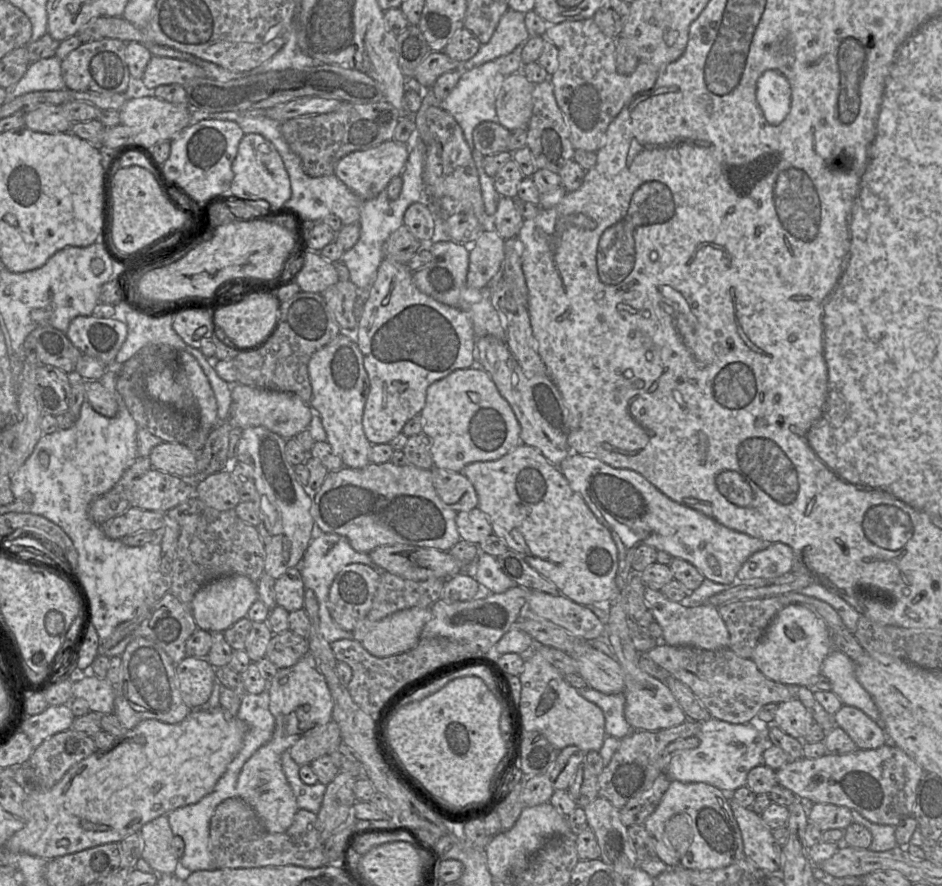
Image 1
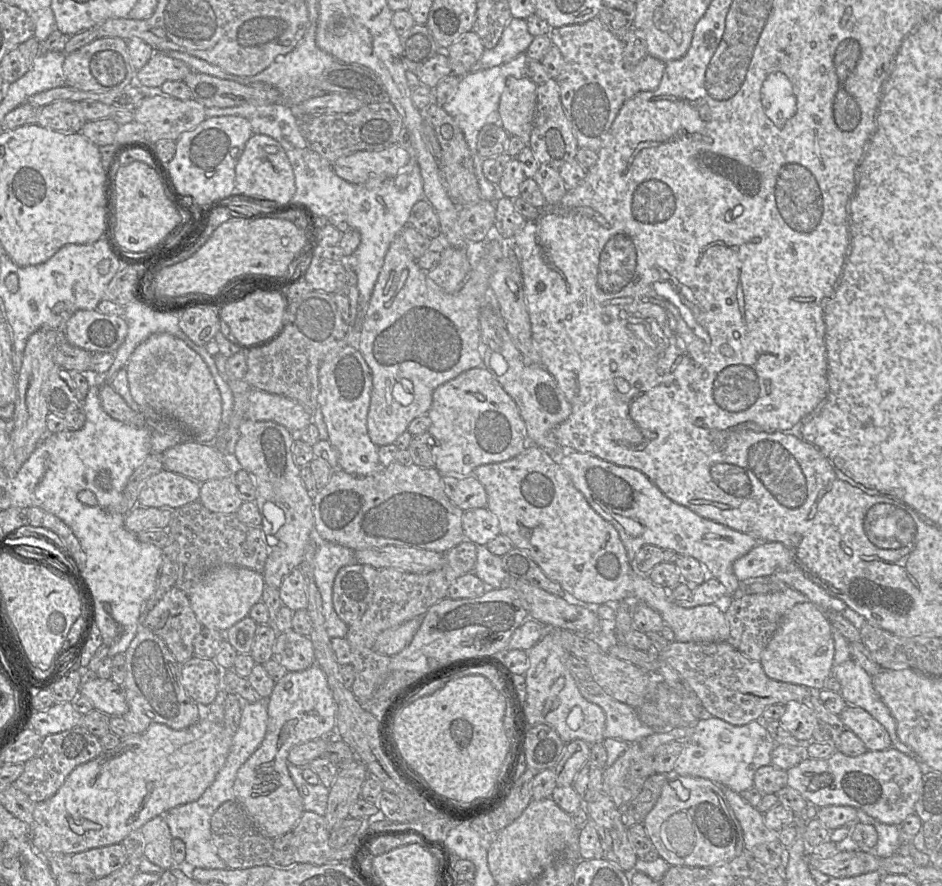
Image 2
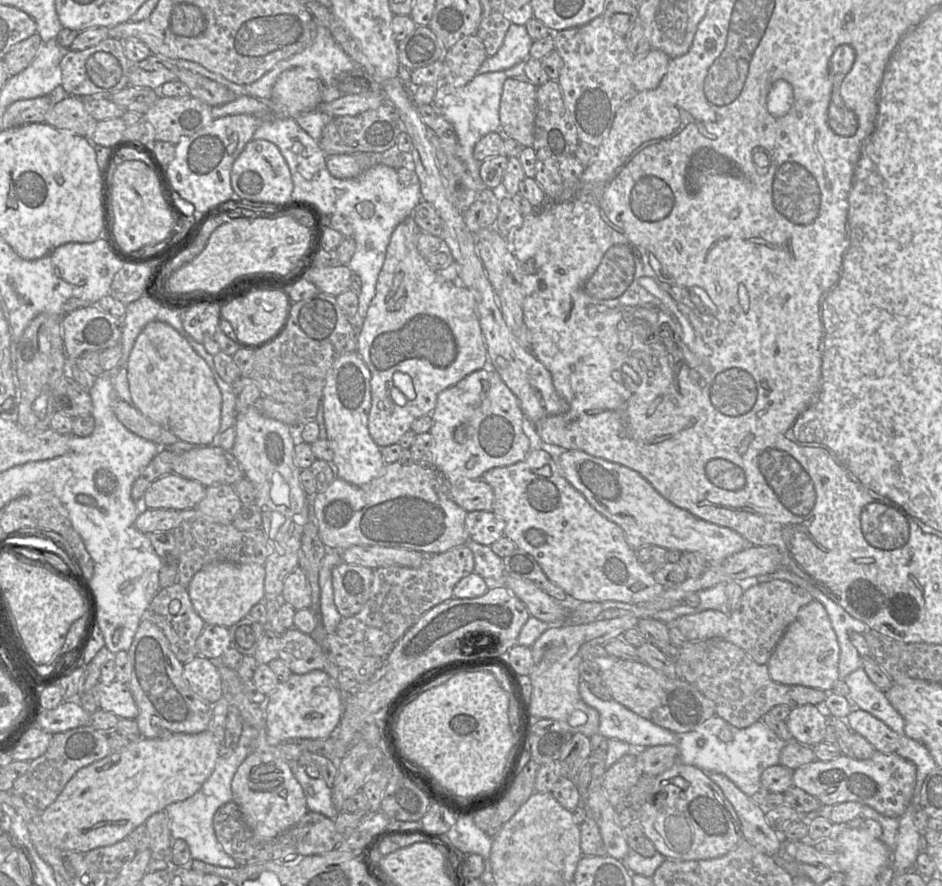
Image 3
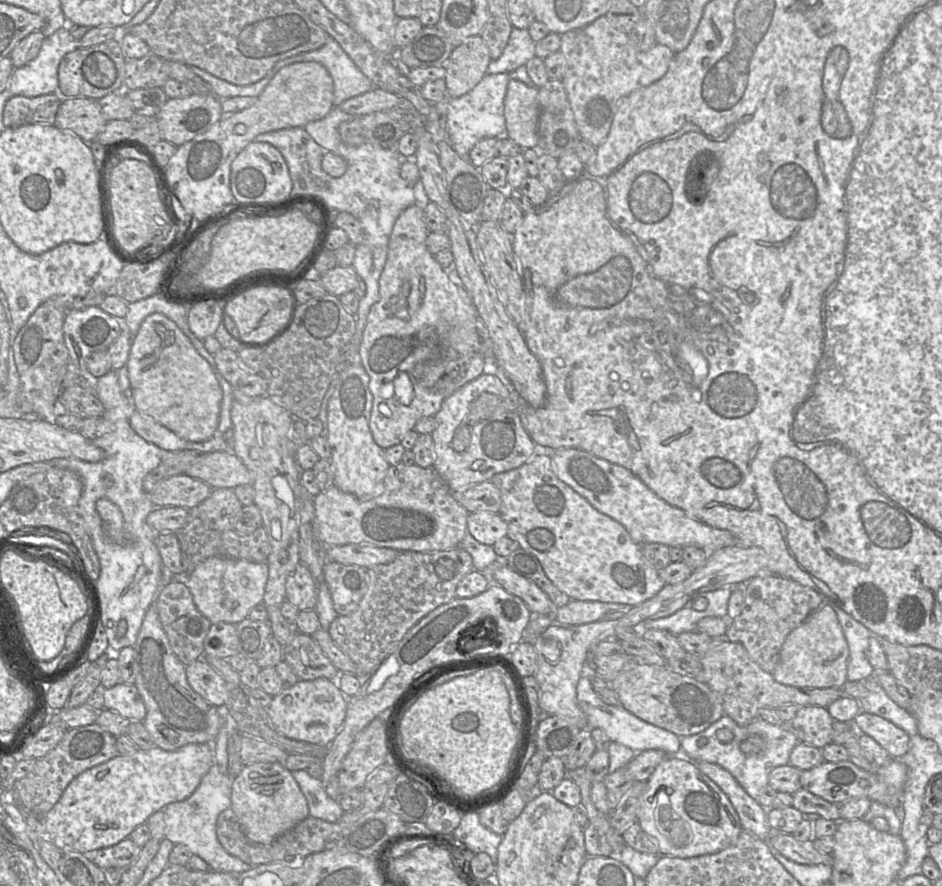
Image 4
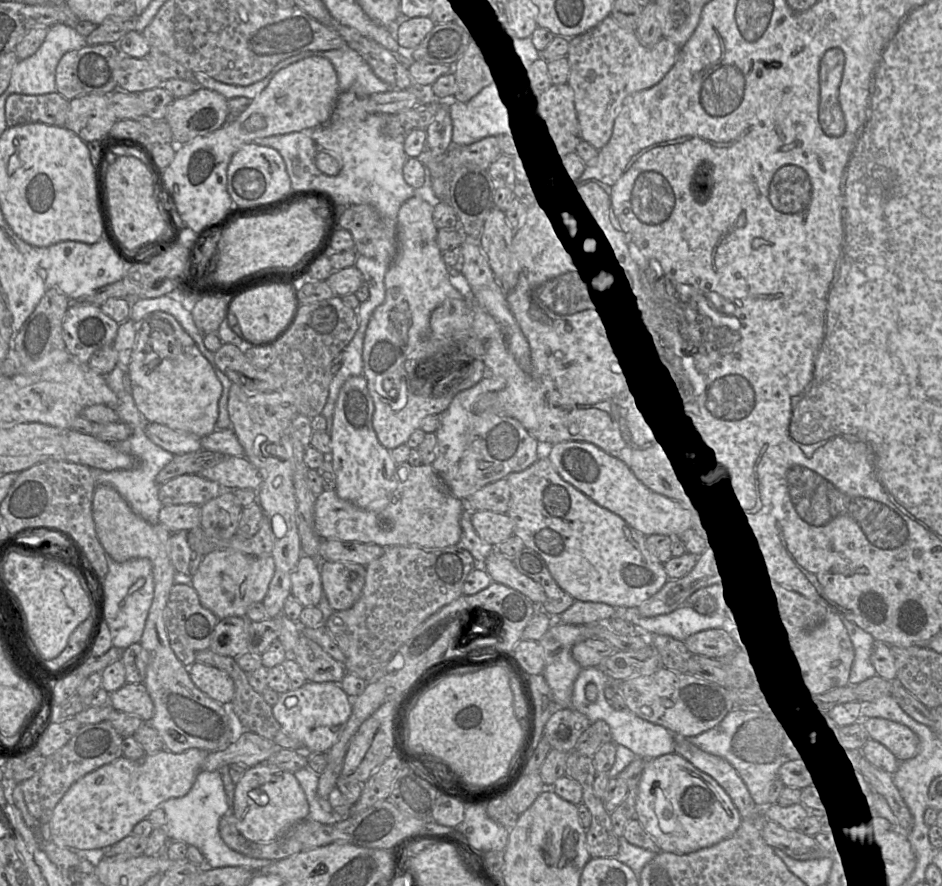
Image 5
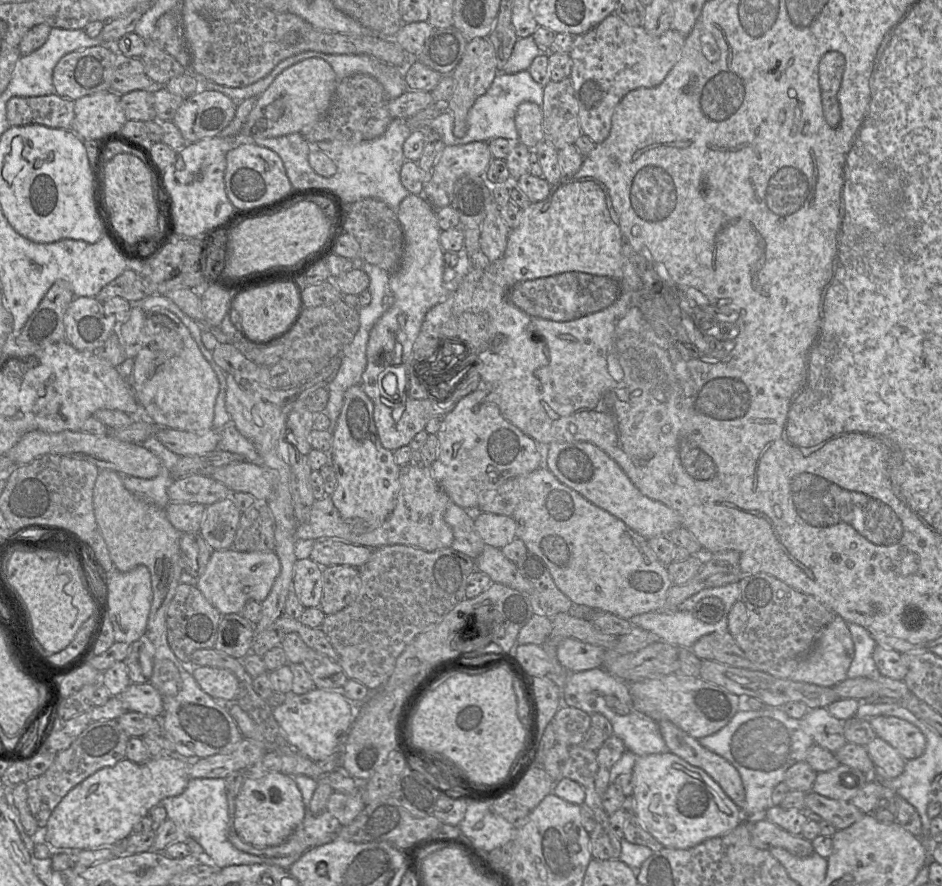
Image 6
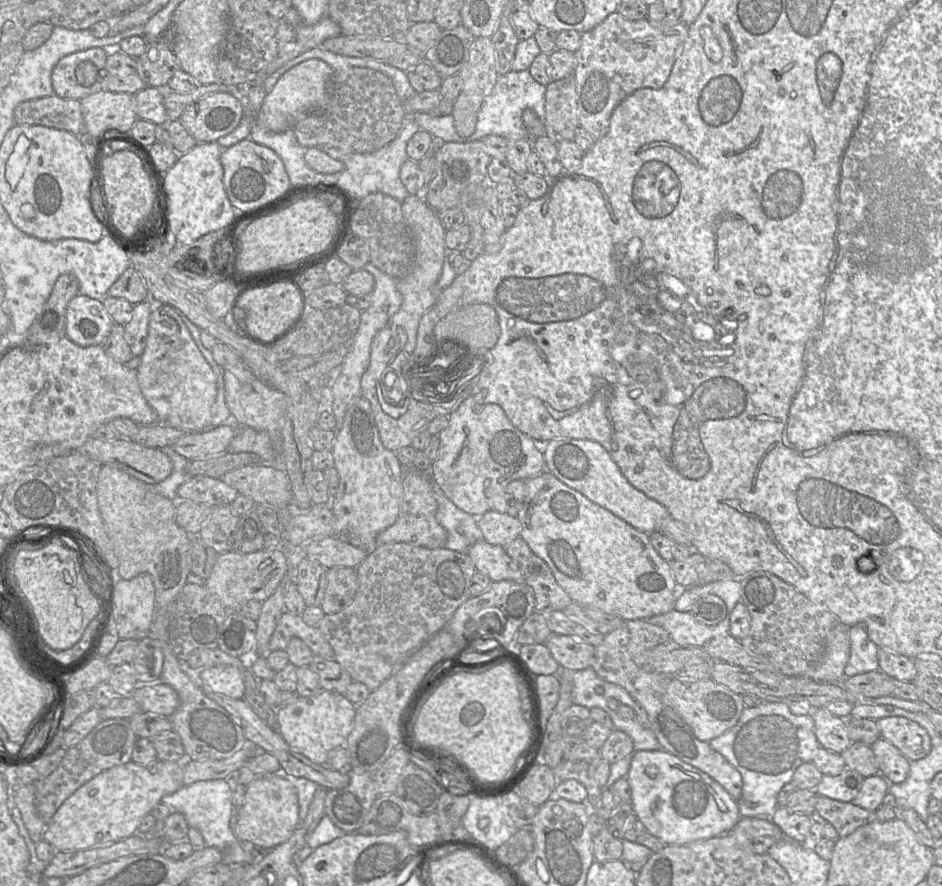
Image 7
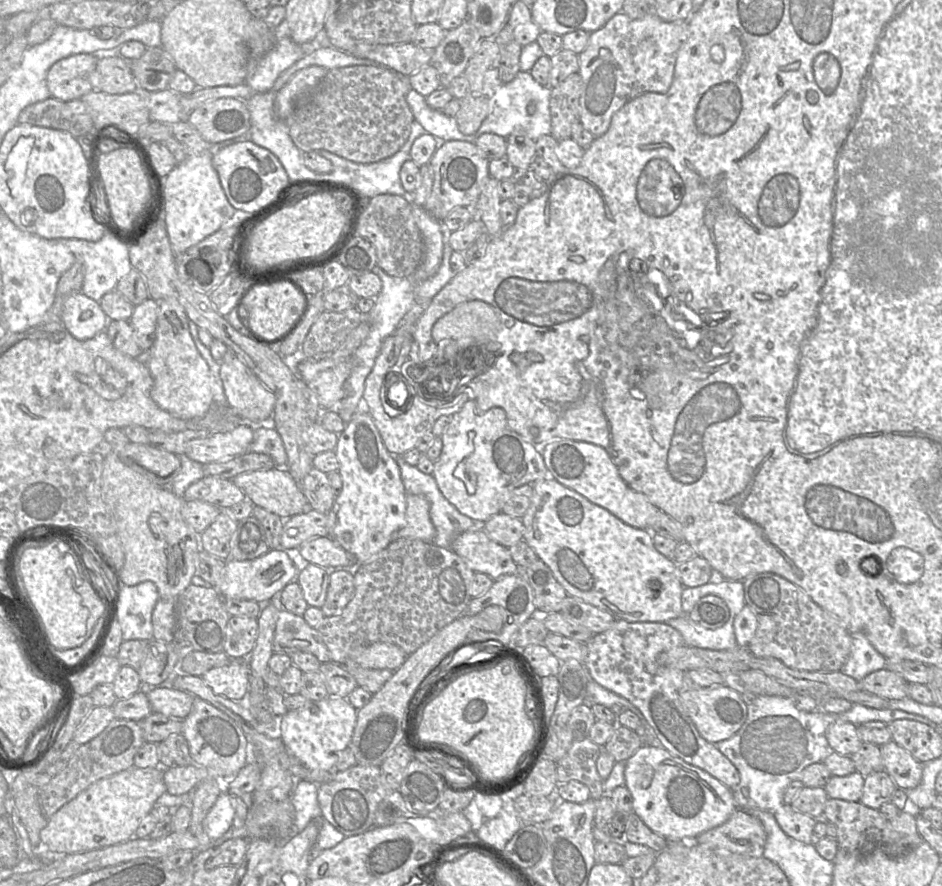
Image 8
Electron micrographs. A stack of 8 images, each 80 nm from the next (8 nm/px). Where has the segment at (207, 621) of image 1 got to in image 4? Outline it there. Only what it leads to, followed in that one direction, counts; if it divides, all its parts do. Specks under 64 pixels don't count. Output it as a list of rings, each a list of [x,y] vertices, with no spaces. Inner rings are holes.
[[[213,556],[200,562],[189,576],[189,588],[197,609],[212,624],[226,622],[237,624],[248,618],[252,608],[263,602],[268,580],[266,562]]]

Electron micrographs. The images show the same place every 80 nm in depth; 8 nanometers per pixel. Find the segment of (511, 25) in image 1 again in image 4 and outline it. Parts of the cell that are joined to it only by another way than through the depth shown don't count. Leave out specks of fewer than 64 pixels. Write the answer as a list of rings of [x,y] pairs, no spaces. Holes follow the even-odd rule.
[[[512,28],[508,43],[498,59],[491,60],[486,74],[511,72],[526,65],[535,54],[536,42],[527,28]]]

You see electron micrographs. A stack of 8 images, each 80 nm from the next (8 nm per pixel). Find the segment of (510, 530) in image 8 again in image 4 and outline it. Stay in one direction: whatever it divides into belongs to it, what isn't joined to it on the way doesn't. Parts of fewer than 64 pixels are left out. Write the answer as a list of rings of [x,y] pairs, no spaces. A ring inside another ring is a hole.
[[[480,511],[468,515],[467,530],[478,542],[493,546],[507,536],[508,526],[499,513]]]

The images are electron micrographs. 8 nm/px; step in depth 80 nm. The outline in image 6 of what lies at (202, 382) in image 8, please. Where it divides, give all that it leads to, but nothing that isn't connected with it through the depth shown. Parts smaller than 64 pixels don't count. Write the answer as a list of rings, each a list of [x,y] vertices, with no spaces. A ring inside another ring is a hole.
[[[165,308],[145,312],[142,347],[134,358],[130,384],[141,408],[139,415],[157,426],[194,433],[213,429],[218,378],[188,328]]]

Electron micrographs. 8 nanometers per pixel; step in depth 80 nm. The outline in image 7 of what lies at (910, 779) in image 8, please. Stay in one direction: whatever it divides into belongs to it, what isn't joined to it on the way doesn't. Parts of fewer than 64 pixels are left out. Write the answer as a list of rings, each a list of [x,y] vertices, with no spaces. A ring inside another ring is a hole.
[[[880,737],[871,745],[871,749],[879,766],[879,774],[890,784],[899,784],[906,780],[910,761],[894,745]]]

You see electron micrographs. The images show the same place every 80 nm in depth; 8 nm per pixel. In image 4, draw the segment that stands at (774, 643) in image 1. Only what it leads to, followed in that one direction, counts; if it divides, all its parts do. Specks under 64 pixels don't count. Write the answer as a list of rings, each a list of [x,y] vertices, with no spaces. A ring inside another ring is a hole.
[[[823,604],[791,631],[771,672],[780,684],[798,688],[841,688],[847,681],[849,648],[836,612]]]

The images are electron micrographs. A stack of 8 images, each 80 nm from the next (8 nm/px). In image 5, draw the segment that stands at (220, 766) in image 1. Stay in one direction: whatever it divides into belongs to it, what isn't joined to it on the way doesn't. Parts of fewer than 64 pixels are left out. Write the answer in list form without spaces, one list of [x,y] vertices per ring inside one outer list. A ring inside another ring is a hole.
[[[197,748],[188,749],[180,754],[163,750],[155,754],[146,754],[140,760],[131,760],[122,756],[99,767],[76,781],[58,802],[47,825],[49,839],[60,848],[68,848],[72,851],[105,851],[131,835],[136,824],[148,819],[149,814],[155,809],[161,808],[162,803],[169,799],[185,796],[191,790],[209,753]]]

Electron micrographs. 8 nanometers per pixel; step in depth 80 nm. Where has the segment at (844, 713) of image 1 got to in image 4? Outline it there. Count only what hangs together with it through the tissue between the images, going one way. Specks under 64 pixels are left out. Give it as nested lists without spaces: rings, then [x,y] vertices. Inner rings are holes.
[[[860,711],[853,724],[859,734],[873,738],[891,758],[900,758],[909,750],[909,735],[885,718]]]

